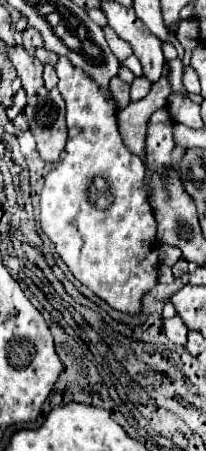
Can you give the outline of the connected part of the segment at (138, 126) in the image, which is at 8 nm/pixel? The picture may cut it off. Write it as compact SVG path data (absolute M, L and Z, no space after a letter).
M167 67L163 71L163 77L157 83L153 83L153 91L145 99L137 103L129 103L125 109L119 111L119 117L117 117L119 133L125 147L137 157L141 157L143 163L147 163L147 155L145 155L147 121L157 109L163 109L167 105L167 97L171 95L171 87L165 79L165 73L167 73Z

